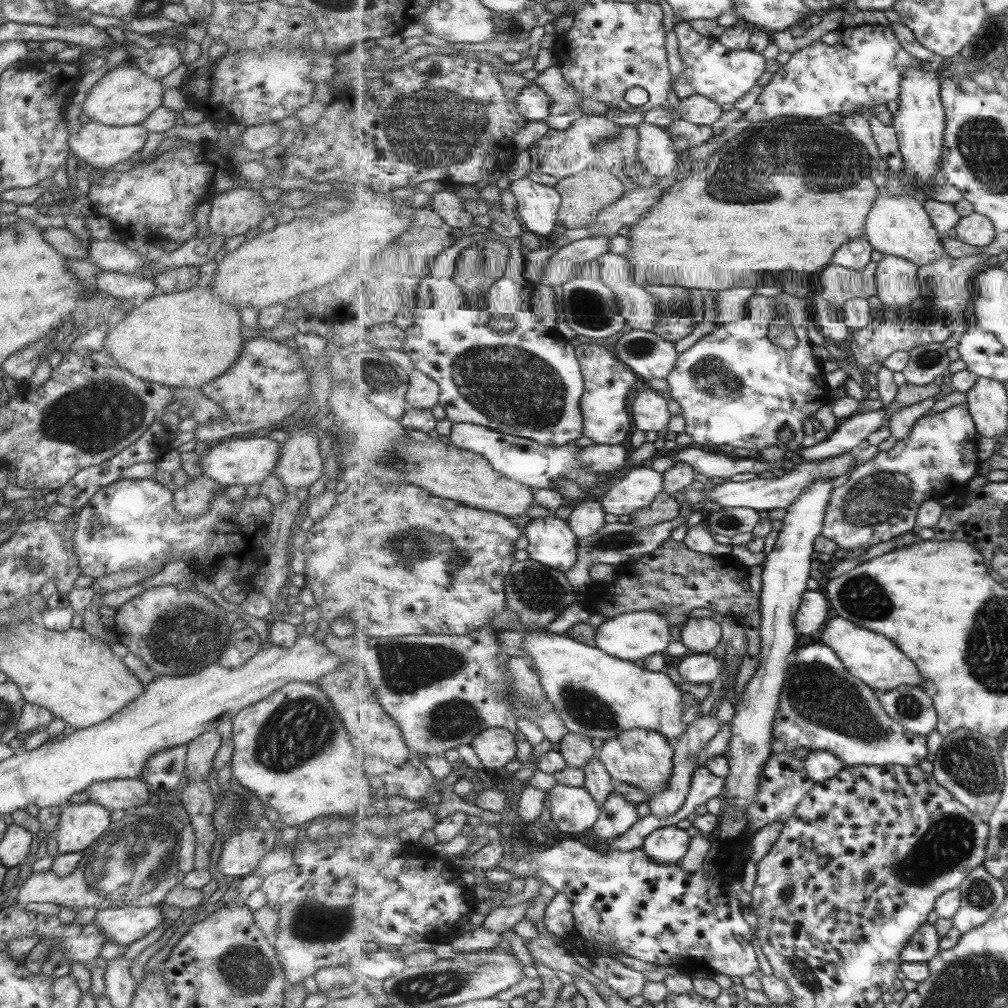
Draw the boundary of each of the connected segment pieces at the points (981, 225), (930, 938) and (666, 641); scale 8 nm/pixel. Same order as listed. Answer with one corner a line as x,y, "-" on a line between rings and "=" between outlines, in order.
974,212
963,217
956,228
959,240
980,248
989,246
995,240
996,231
995,225
987,216
=
924,924
902,950
902,961
904,963
928,963
942,951
941,939
942,936
939,936
934,924
=
652,610
623,613
607,619
597,628
597,647
617,659
637,663
657,652
667,652
669,644
674,642
671,638
671,627
673,625
669,619

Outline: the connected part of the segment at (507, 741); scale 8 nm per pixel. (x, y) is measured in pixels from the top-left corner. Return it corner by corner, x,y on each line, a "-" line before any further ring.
506,728
482,730
471,744
486,771
499,773
518,756
518,740
514,732

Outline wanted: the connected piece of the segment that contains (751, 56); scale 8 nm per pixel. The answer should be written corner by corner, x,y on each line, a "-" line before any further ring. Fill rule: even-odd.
687,21
677,23
673,30
678,39
678,54
684,63
684,70
673,82
679,99
702,94
720,105
735,104
757,84
761,74
765,74
766,58
763,53
753,52
750,48
742,51
727,48
718,38
693,30

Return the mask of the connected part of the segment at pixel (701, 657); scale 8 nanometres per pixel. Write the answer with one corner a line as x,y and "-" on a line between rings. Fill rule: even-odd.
689,654
678,665
677,670
682,678
682,686
690,684
711,684
722,673
726,673
721,662
714,654

